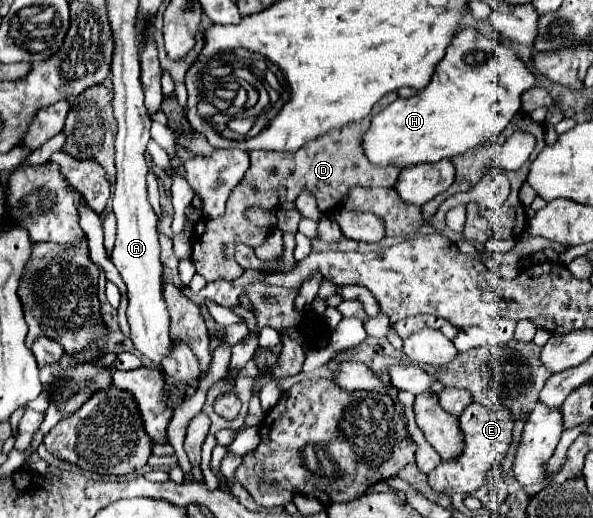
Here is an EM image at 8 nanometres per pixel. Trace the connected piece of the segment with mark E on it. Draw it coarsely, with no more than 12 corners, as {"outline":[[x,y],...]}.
{"outline":[[472,402],[460,416],[466,450],[428,482],[448,496],[476,492],[506,458],[514,418]]}

